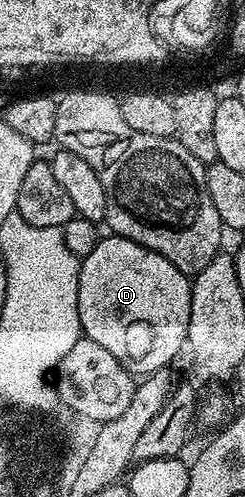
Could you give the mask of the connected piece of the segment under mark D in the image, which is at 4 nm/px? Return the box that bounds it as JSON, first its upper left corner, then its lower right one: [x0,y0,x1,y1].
[79,234,190,377]

